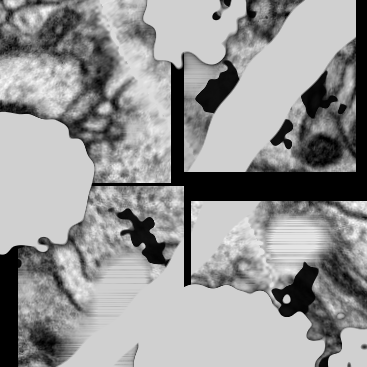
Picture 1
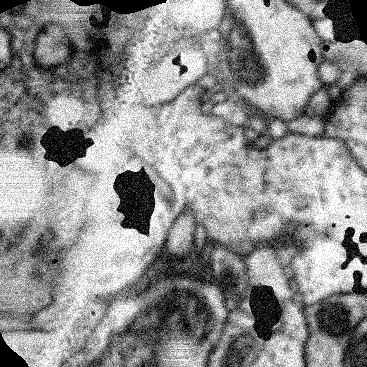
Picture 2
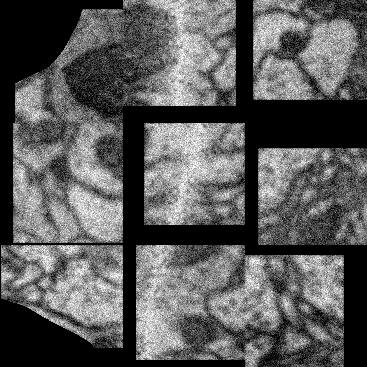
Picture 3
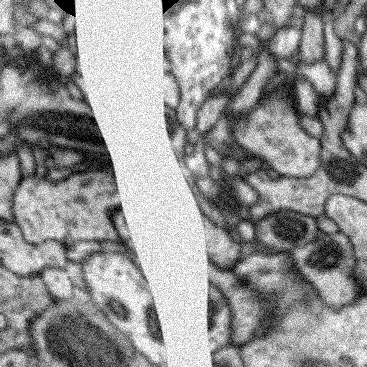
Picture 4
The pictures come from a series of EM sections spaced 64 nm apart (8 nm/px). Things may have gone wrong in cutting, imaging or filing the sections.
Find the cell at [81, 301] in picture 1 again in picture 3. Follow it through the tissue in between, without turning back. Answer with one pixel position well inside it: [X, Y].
[263, 33]

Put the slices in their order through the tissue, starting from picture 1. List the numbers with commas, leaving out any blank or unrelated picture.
1, 2, 4, 3

